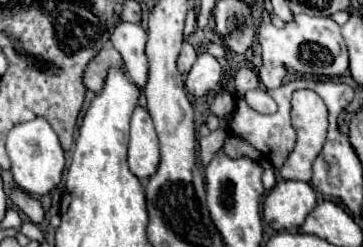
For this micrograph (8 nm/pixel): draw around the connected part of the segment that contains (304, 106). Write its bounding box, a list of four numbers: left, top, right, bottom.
[279,89,327,181]

